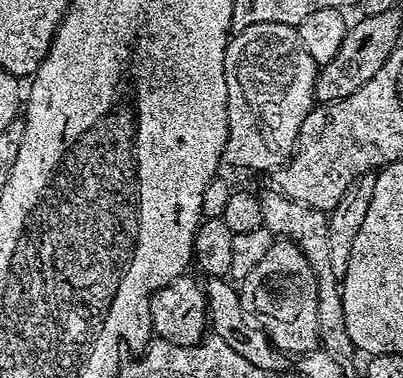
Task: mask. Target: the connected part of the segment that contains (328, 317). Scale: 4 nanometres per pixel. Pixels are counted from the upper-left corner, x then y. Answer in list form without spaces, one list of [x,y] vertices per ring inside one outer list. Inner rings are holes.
[[[278,189],[262,192],[259,195],[261,205],[261,221],[263,227],[269,229],[280,240],[296,243],[301,253],[309,261],[313,273],[317,277],[319,292],[317,293],[317,325],[319,326],[319,342],[322,350],[336,357],[352,354],[349,329],[345,329],[345,309],[340,280],[333,273],[333,265],[329,265],[329,225],[328,212],[314,211],[303,203],[293,201]]]

